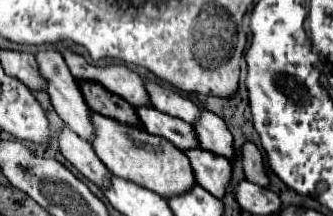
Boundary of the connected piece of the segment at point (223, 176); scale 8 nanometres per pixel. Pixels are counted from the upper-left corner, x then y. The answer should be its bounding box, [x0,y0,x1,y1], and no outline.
[187,150,231,198]

